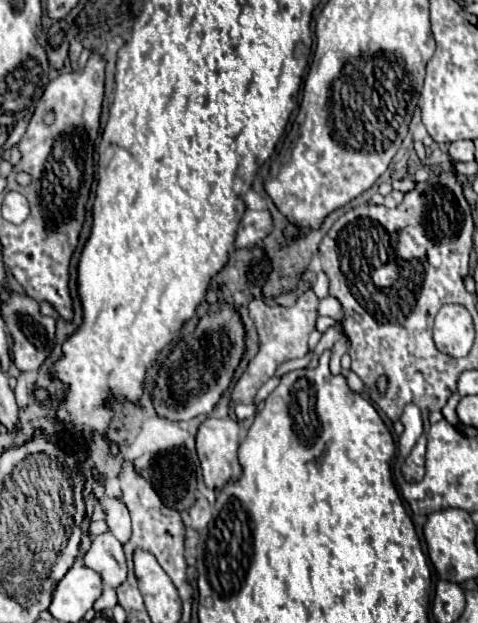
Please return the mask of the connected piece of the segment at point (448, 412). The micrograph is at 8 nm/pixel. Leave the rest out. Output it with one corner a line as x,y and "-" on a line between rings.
453,393
449,399
447,399
447,403
445,403
445,407
441,409
441,413
443,413
443,417
451,423
451,425
459,425
459,419
457,419
457,413
455,413
455,405
459,403
459,393

